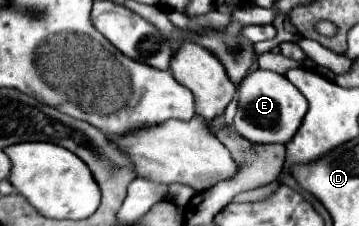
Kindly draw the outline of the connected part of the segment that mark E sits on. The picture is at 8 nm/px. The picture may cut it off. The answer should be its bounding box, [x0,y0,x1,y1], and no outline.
[234,70,306,144]

